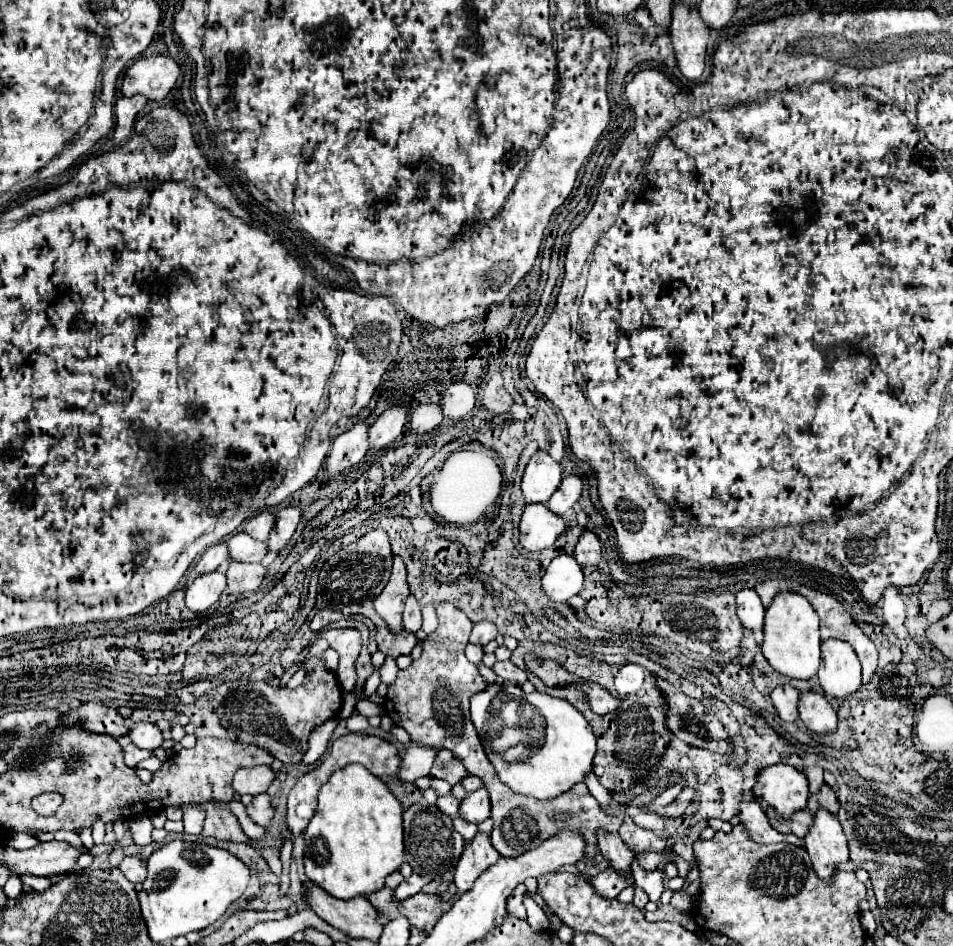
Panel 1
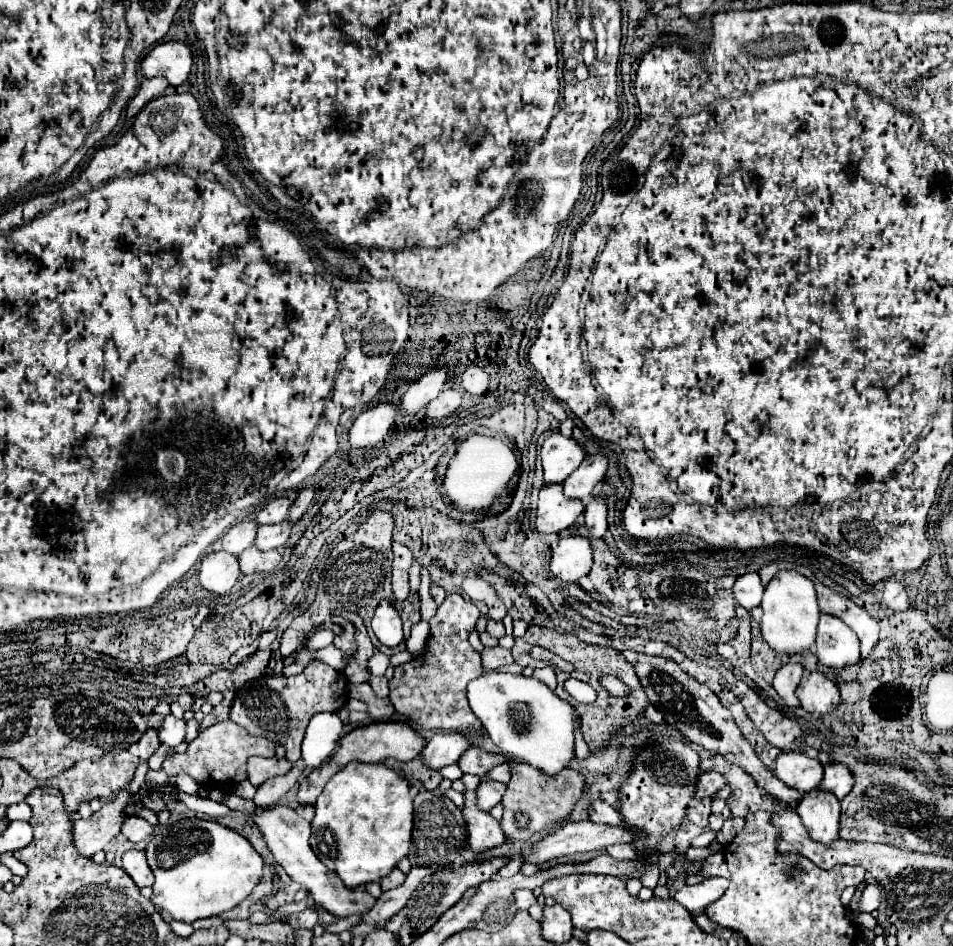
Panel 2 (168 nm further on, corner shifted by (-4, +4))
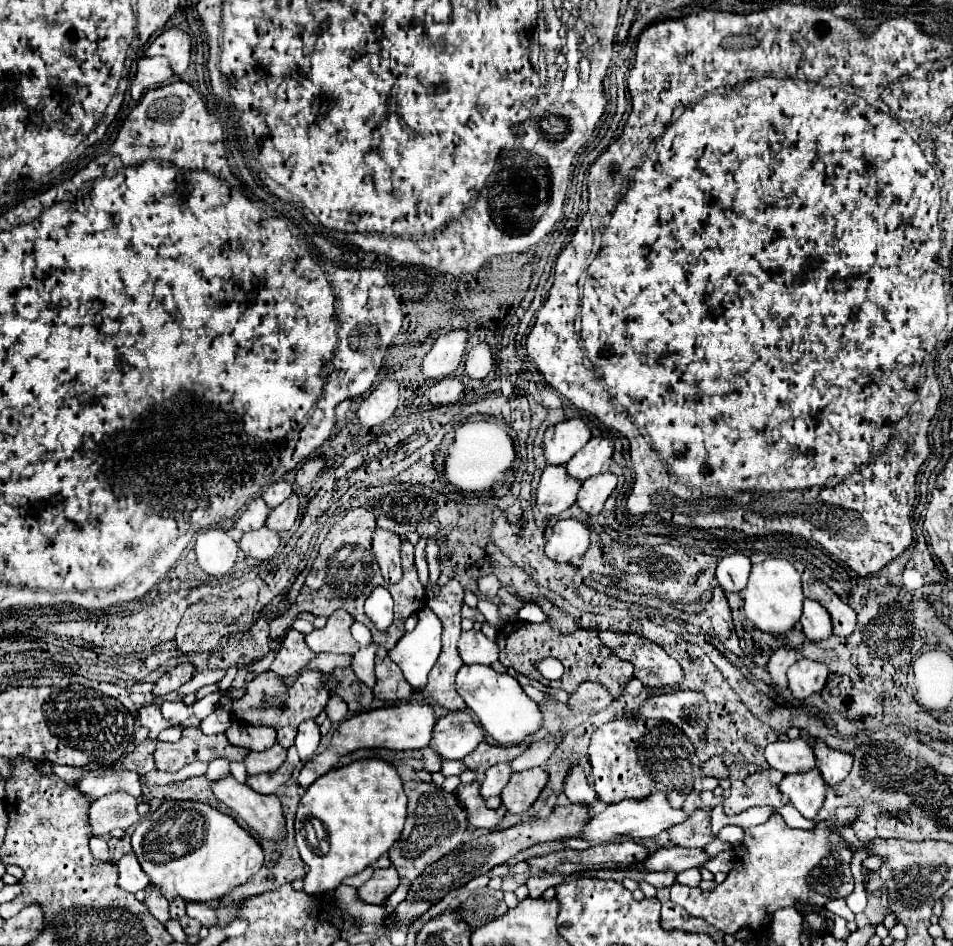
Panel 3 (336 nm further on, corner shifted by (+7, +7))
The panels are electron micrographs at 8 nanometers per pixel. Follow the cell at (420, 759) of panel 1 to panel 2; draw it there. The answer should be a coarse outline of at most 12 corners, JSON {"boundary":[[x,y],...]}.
{"boundary":[[435,734],[421,752],[441,770],[469,748],[465,734]]}

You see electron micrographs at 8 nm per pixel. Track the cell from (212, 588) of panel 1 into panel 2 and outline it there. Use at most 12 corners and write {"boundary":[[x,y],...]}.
{"boundary":[[213,552],[201,560],[199,582],[223,596],[239,580],[237,556]]}

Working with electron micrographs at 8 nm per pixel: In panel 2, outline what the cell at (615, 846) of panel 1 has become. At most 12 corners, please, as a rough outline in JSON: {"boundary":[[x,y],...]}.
{"boundary":[[593,800],[589,820],[623,826],[619,810],[605,800]]}

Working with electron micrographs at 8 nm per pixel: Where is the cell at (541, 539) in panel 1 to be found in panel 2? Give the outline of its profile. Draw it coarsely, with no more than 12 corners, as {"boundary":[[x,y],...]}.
{"boundary":[[543,486],[535,526],[567,530],[583,512],[561,486]]}

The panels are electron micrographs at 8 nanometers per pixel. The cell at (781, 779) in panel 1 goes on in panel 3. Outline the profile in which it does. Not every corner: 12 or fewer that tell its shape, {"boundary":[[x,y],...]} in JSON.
{"boundary":[[776,741],[766,747],[772,769],[806,773],[816,767],[810,741]]}

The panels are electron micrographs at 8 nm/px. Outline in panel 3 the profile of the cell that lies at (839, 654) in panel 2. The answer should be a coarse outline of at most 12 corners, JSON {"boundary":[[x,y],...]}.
{"boundary":[[804,599],[800,625],[810,641],[832,635],[828,611]]}

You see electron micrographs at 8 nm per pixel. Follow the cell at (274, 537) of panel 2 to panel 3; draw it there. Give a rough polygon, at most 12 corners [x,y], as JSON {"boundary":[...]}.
{"boundary":[[292,493],[270,511],[266,527],[290,531],[298,517],[300,497]]}

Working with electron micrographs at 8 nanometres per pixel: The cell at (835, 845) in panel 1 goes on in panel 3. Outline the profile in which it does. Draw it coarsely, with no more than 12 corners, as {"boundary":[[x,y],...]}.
{"boundary":[[818,769],[784,775],[790,803],[814,819],[826,783]]}

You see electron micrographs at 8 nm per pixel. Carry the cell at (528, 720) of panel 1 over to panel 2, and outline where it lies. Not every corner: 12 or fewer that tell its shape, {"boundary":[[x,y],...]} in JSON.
{"boundary":[[523,674],[467,684],[501,754],[549,778],[575,760],[575,708]]}

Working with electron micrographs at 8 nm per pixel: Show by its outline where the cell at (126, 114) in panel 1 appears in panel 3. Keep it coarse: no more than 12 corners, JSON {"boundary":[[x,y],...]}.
{"boundary":[[162,57],[138,61],[130,95],[138,101],[148,89],[174,77]]}

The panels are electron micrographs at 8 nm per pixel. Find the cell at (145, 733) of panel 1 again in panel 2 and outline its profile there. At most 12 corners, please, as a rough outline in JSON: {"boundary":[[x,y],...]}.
{"boundary":[[167,716],[157,728],[161,744],[179,746],[185,740],[185,720]]}

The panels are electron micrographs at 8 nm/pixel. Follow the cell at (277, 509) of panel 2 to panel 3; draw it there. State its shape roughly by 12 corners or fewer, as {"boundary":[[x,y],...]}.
{"boundary":[[278,481],[264,491],[268,507],[278,507],[294,491],[292,483]]}

